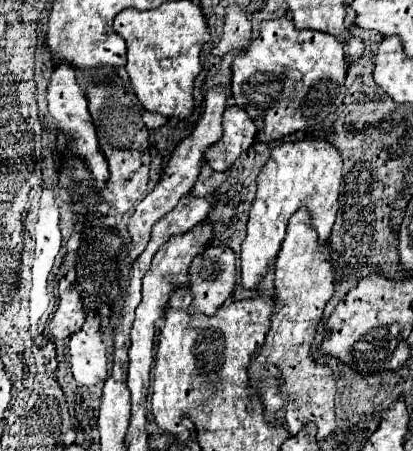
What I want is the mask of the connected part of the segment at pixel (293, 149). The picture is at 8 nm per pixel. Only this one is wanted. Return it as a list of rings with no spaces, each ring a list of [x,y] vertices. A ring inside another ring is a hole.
[[[304,139],[294,143],[282,143],[272,149],[270,159],[258,175],[258,191],[250,209],[248,233],[242,241],[242,285],[254,289],[262,281],[270,259],[280,251],[286,237],[286,225],[290,215],[298,207],[308,207],[312,225],[318,231],[320,243],[326,243],[338,211],[338,195],[342,183],[342,157],[336,147],[324,139]]]

